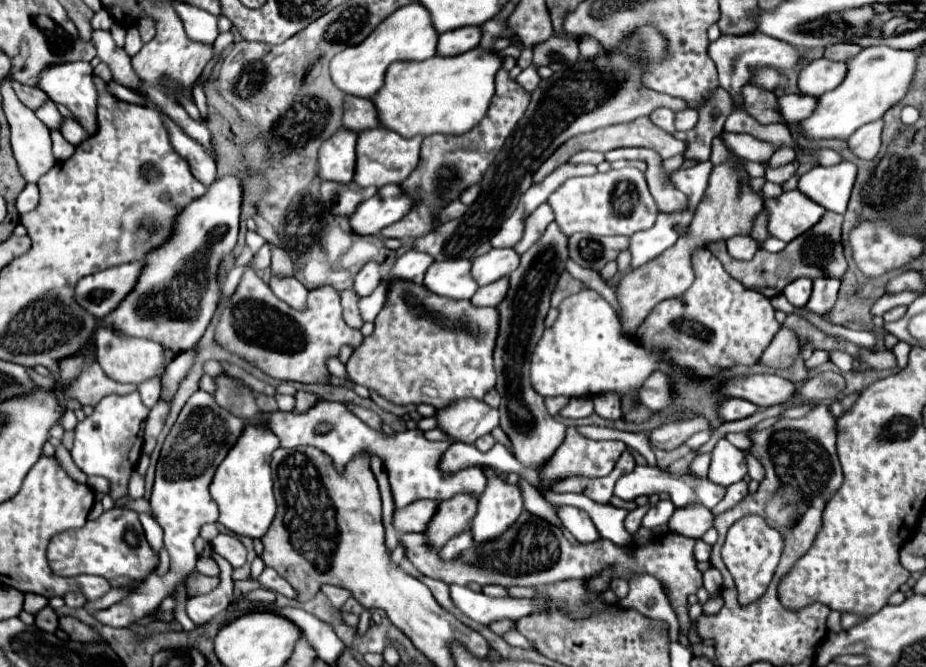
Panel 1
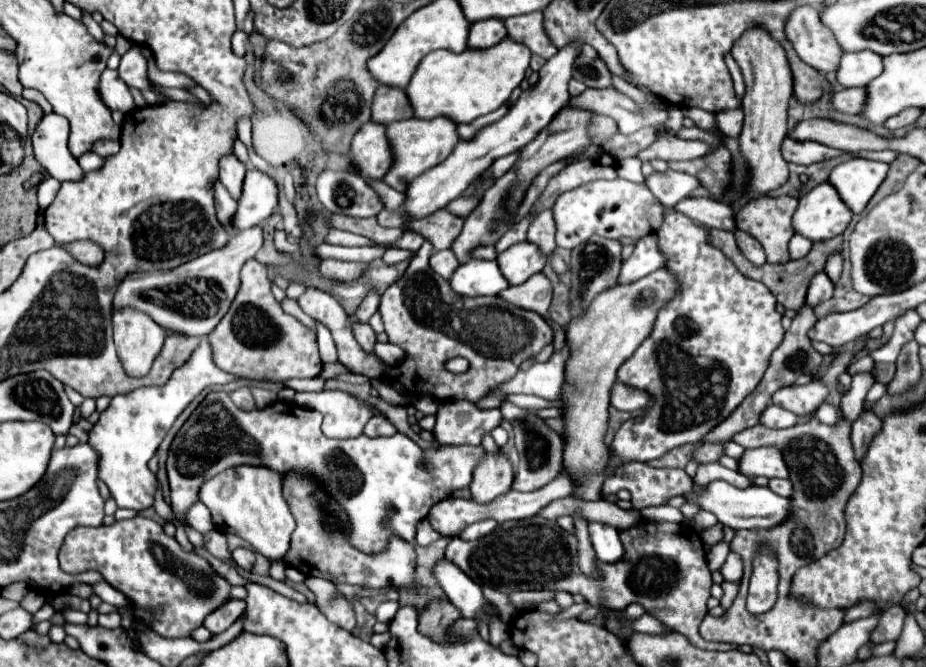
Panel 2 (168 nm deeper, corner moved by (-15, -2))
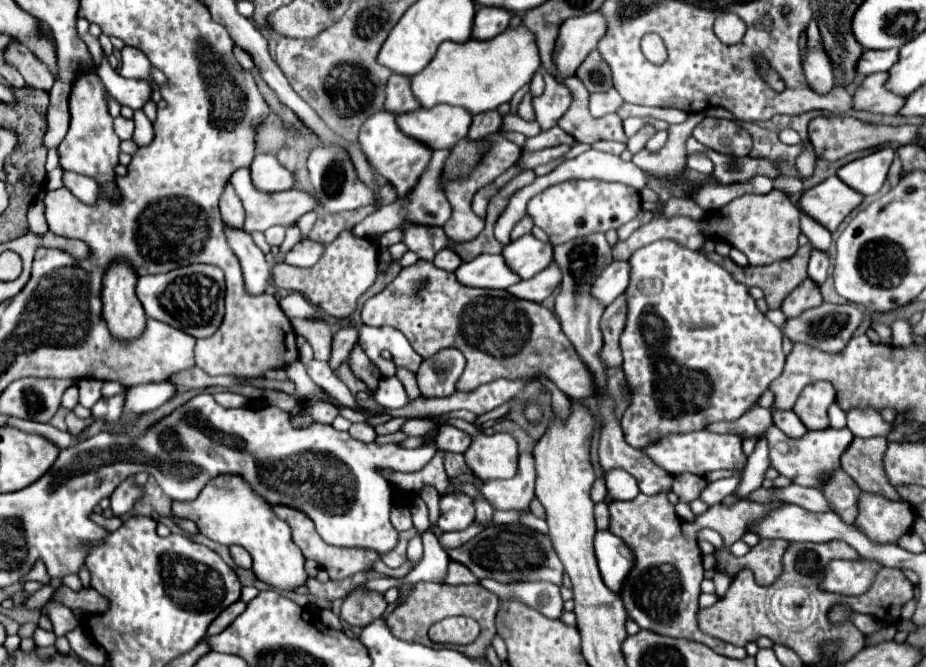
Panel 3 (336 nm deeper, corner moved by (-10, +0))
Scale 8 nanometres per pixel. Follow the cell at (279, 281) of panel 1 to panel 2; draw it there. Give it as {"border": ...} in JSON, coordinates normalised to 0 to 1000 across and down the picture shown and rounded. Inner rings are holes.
{"border":[[[343,484],[343,526],[346,526],[346,538],[348,538],[348,544],[365,541],[361,511],[359,511],[354,493],[352,493],[350,487],[346,487],[346,484]]]}

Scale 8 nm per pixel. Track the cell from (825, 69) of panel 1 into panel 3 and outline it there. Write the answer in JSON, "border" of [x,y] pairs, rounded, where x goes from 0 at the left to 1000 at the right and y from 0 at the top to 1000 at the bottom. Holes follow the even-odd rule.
{"border":[[[932,76],[925,94],[925,109],[943,112],[949,106],[960,106],[967,88],[969,88],[969,76]]]}

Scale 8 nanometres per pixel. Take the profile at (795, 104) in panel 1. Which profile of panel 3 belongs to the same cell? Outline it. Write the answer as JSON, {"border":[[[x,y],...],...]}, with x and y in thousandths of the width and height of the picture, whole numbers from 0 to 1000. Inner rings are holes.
{"border":[[[945,109],[934,115],[921,139],[921,163],[949,172],[969,172],[975,148],[971,148],[971,142],[958,142],[956,124],[958,109]]]}

